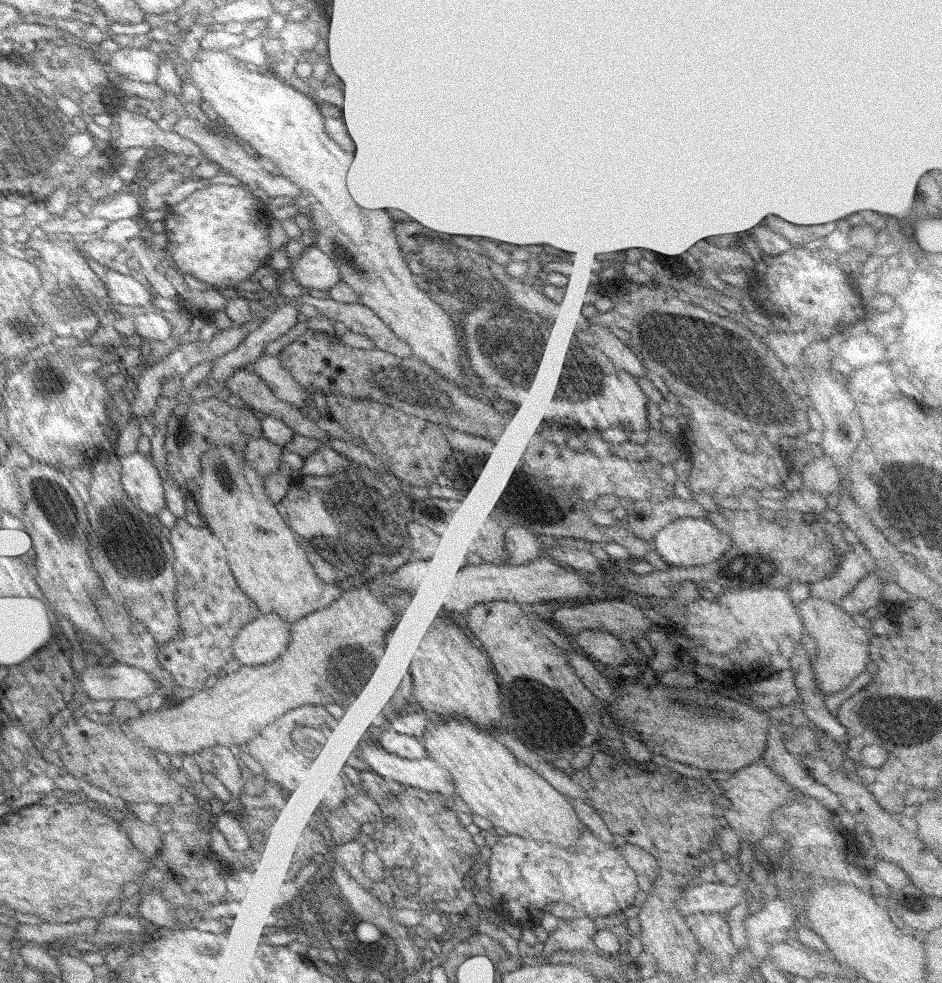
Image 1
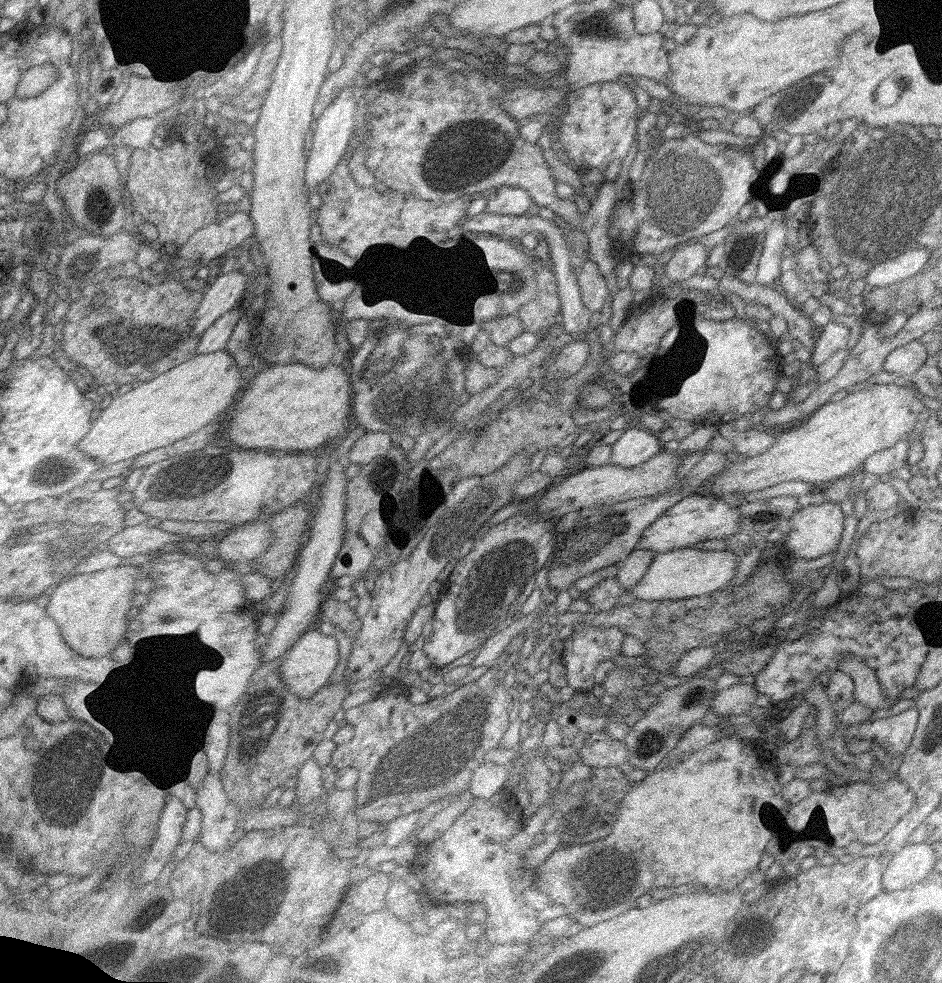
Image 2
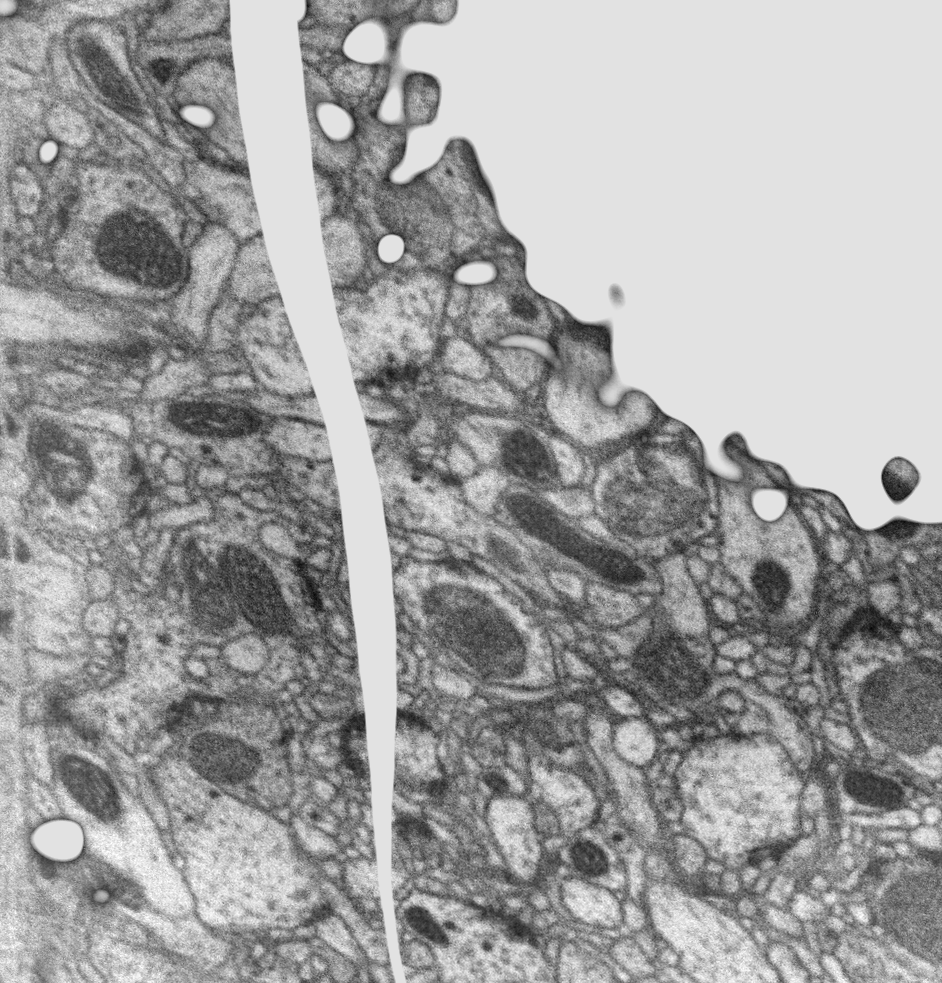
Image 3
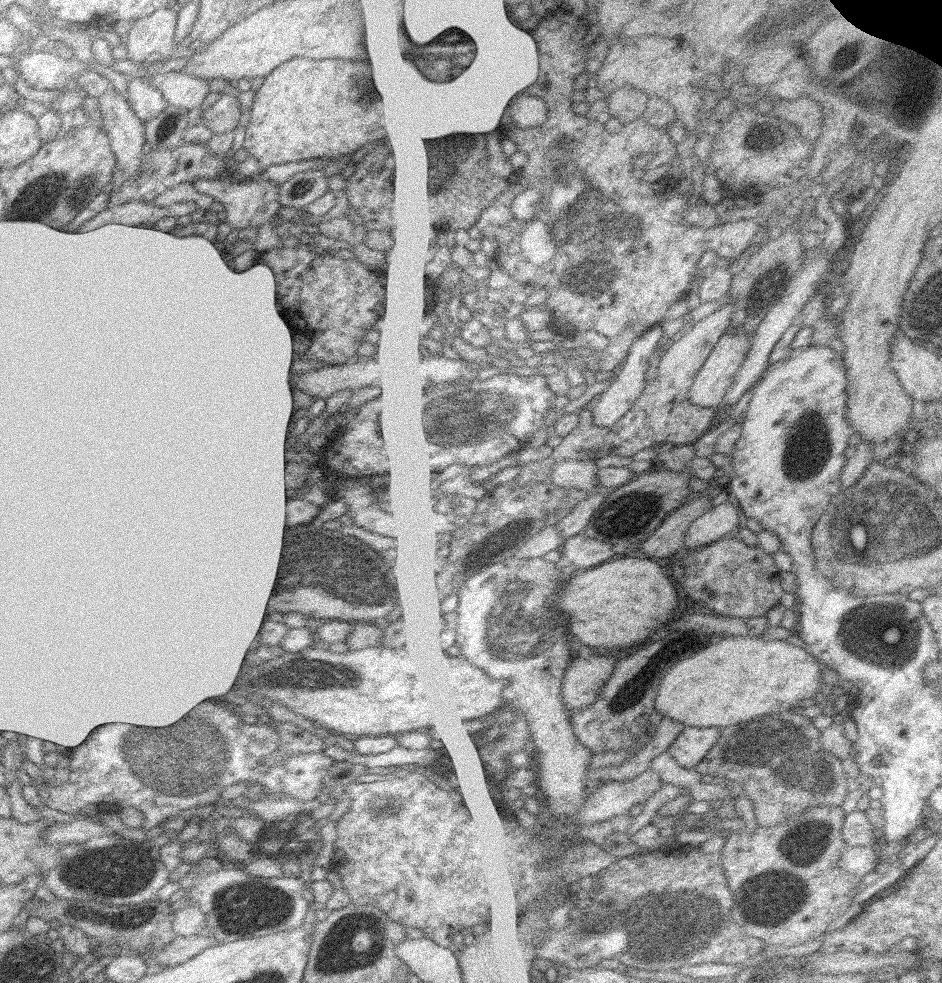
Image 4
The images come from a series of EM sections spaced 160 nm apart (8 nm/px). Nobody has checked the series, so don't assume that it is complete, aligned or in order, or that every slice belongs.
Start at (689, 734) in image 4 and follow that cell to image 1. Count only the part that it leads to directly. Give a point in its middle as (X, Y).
(402, 745)

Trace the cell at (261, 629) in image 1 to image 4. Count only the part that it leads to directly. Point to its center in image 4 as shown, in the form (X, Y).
(585, 676)

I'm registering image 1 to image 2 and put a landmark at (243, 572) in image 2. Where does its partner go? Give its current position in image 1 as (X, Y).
(621, 634)

